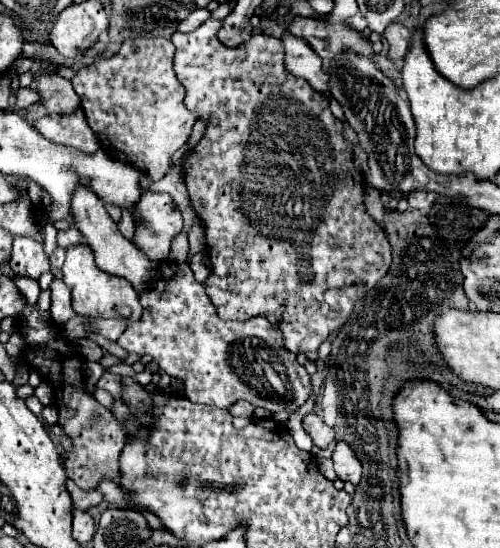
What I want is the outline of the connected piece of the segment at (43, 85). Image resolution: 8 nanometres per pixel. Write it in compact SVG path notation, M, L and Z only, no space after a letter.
M41 63L41 69L47 69L45 75L35 75L35 81L31 83L31 89L35 89L41 95L41 103L45 105L45 109L53 115L65 115L65 113L73 113L75 109L79 109L79 97L71 85L71 81L59 77L55 73L53 63Z

